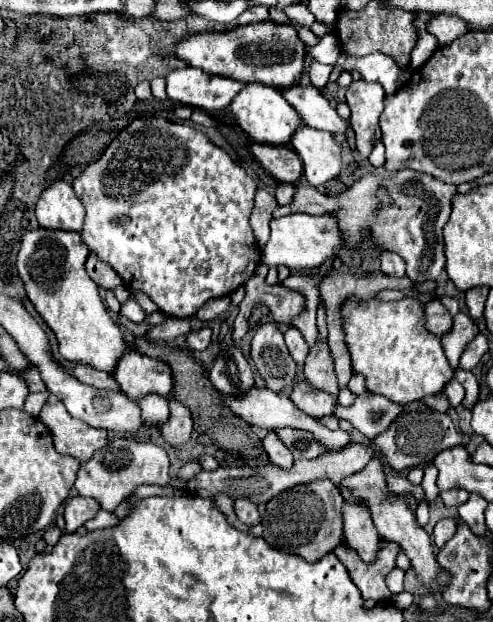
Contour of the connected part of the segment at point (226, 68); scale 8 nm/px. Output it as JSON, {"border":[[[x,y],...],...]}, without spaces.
{"border":[[[260,21],[222,33],[198,33],[186,37],[186,41],[176,45],[176,55],[206,73],[232,77],[242,83],[256,81],[276,89],[298,85],[306,65],[304,41],[298,37],[296,29],[292,25],[278,25],[274,21]]]}

